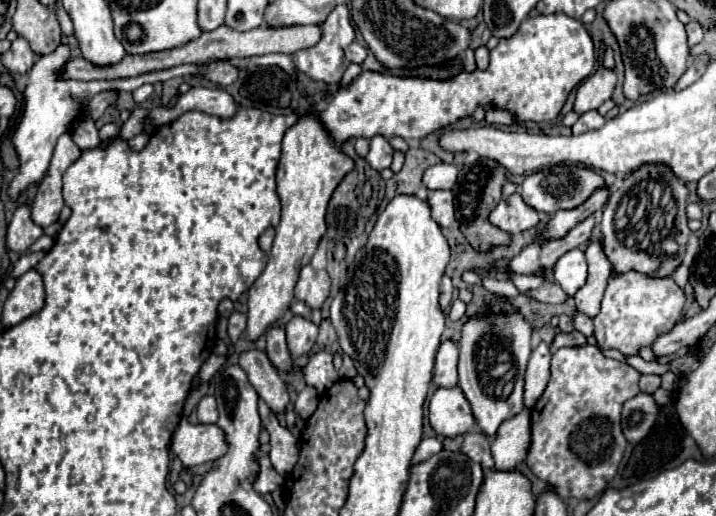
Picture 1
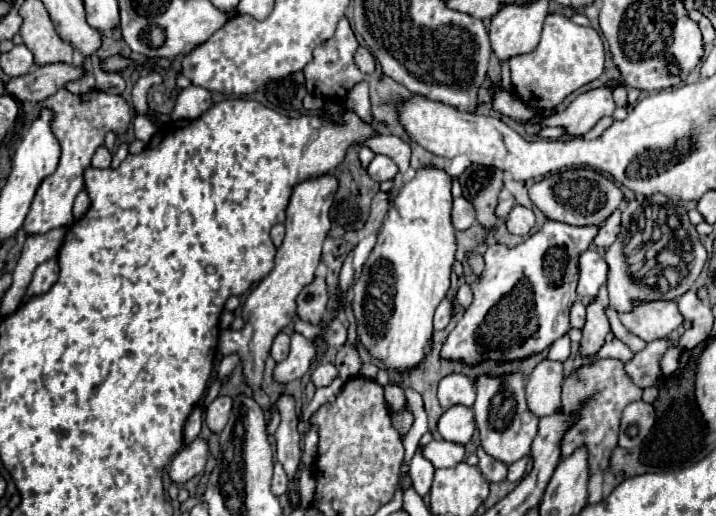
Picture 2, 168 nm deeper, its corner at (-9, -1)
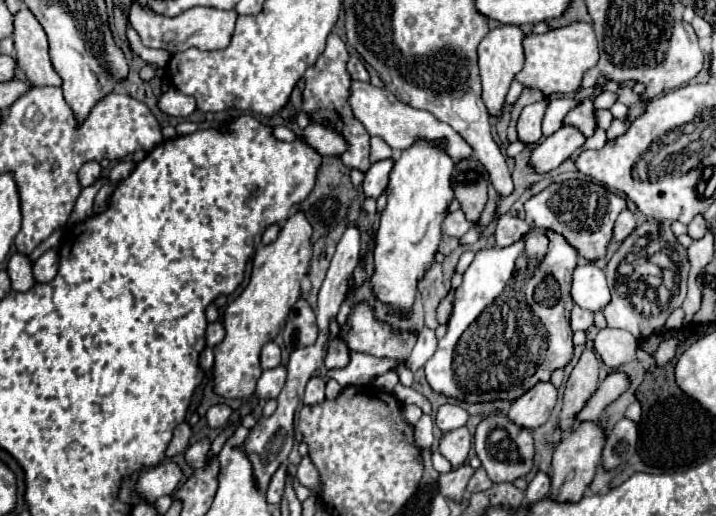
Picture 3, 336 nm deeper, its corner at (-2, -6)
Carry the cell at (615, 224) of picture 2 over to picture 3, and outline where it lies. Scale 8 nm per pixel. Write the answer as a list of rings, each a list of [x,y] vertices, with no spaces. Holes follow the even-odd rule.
[[[628,209],[622,211],[618,215],[618,219],[616,219],[616,223],[614,223],[614,237],[612,237],[612,241],[614,243],[620,243],[624,237],[628,237],[634,231],[634,227],[636,227],[634,215]]]

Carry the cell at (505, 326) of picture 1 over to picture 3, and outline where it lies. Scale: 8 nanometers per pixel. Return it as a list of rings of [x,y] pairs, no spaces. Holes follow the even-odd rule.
[[[504,411],[490,413],[478,423],[474,433],[474,449],[478,459],[482,461],[482,467],[486,469],[488,477],[494,483],[514,481],[518,477],[524,477],[532,469],[532,457],[534,457],[532,431],[514,425],[514,421],[510,421]]]

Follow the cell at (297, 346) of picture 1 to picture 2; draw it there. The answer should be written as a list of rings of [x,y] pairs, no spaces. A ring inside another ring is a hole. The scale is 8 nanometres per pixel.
[[[295,332],[291,336],[291,352],[283,362],[275,366],[273,380],[279,384],[297,380],[311,368],[311,364],[313,364],[313,342]]]

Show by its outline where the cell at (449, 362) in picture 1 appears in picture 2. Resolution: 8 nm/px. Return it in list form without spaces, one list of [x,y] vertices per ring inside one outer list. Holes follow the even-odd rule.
[[[451,374],[439,382],[439,404],[443,410],[449,410],[451,406],[457,404],[473,408],[473,402],[475,402],[475,386],[463,374]]]

